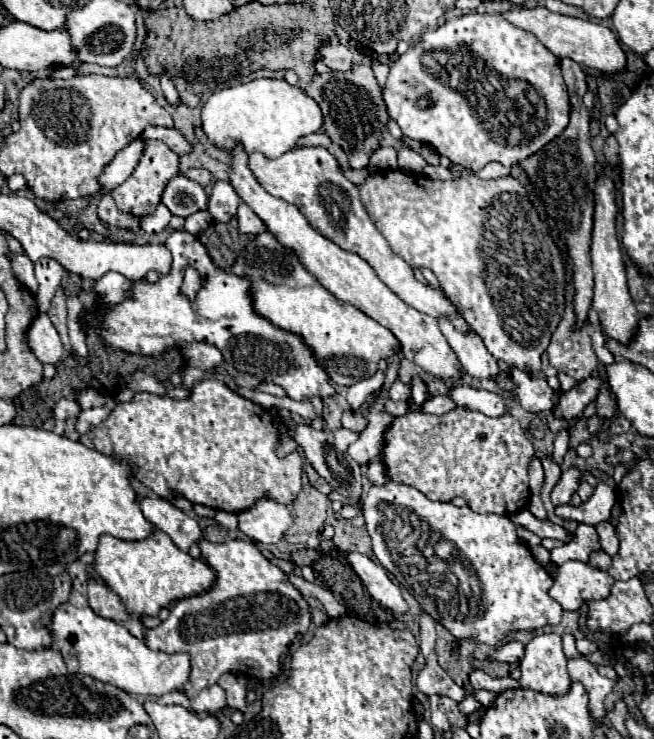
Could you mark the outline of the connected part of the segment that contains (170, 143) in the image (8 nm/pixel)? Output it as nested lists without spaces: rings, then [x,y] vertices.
[[[146,128],[140,138],[144,140],[158,139],[162,140],[168,148],[172,148],[176,154],[184,152],[182,148],[190,148],[186,138],[176,130],[176,128]]]

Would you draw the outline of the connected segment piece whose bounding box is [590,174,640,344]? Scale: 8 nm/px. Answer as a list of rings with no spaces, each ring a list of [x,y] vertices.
[[[598,174],[594,186],[594,230],[592,230],[592,270],[594,270],[594,300],[592,306],[598,312],[598,320],[606,336],[626,344],[638,326],[638,310],[634,300],[628,294],[626,286],[626,270],[622,264],[622,248],[616,236],[616,200],[614,200],[614,184],[606,174]]]

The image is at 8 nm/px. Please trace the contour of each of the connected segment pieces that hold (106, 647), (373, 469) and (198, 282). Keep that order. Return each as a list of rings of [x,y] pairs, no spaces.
[[[70,602],[60,604],[48,630],[52,634],[52,648],[62,654],[70,672],[108,682],[128,694],[162,696],[172,690],[182,690],[188,680],[190,656],[154,652],[144,644],[144,640],[134,638],[122,624],[94,614],[88,606],[76,608]]]
[[[370,462],[366,470],[366,478],[370,480],[372,486],[384,486],[390,480],[386,474],[386,466],[382,462]]]
[[[188,266],[184,272],[184,282],[182,282],[180,294],[184,294],[188,300],[196,300],[196,294],[204,286],[204,280],[206,280],[204,274],[200,274],[196,268]]]

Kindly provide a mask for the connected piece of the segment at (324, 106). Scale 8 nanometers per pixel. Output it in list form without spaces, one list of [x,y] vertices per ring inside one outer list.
[[[354,64],[346,72],[334,70],[326,74],[316,74],[304,92],[312,100],[316,100],[316,104],[322,110],[322,132],[330,136],[330,140],[346,152],[352,168],[366,168],[372,152],[380,148],[382,134],[388,128],[386,102],[372,74],[372,68],[366,64]]]

